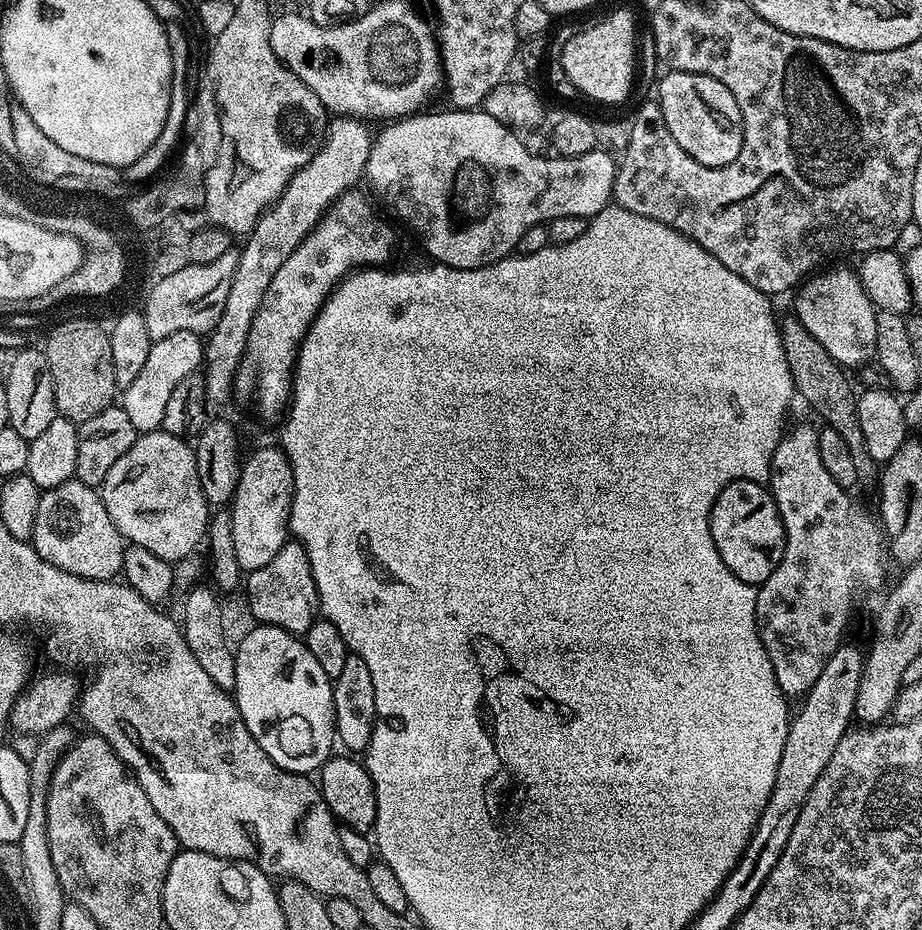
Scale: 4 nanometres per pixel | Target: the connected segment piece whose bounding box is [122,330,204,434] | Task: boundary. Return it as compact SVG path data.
M178 330L178 334L170 334L152 342L150 355L146 357L138 378L134 378L134 382L130 382L130 386L122 390L122 407L137 433L155 432L160 428L170 394L174 394L174 389L178 387L178 382L182 382L182 378L199 373L203 362L204 340L201 333Z

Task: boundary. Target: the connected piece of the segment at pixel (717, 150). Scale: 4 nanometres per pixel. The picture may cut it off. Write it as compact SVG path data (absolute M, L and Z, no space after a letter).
M665 71L660 80L660 119L664 120L665 128L673 135L678 146L686 151L695 161L709 168L721 168L738 158L744 145L744 119L738 110L738 102L730 90L722 82L697 72Z

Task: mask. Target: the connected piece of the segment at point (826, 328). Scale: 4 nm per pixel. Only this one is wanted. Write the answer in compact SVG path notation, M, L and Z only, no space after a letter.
M832 268L829 272L819 272L809 275L799 285L795 293L797 296L794 316L843 369L859 369L876 355L878 309L866 294L859 275L853 269L852 272L848 268Z

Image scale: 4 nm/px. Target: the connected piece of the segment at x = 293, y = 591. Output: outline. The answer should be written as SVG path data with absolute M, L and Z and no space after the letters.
M289 542L274 554L271 562L266 562L262 570L247 573L248 598L246 605L256 622L278 626L293 634L303 634L318 619L320 599L314 586L314 574L310 570L310 558L299 542Z

